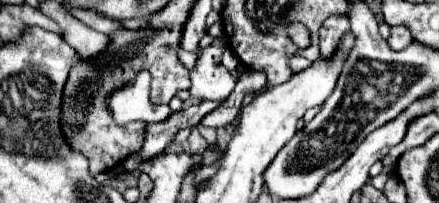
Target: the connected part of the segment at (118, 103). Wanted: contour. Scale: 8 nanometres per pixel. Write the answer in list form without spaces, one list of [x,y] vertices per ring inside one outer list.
[[[141,72],[135,78],[135,84],[115,92],[109,98],[115,122],[133,122],[133,120],[163,122],[163,118],[171,116],[169,106],[155,106],[149,102],[149,84],[151,84],[151,74]]]

